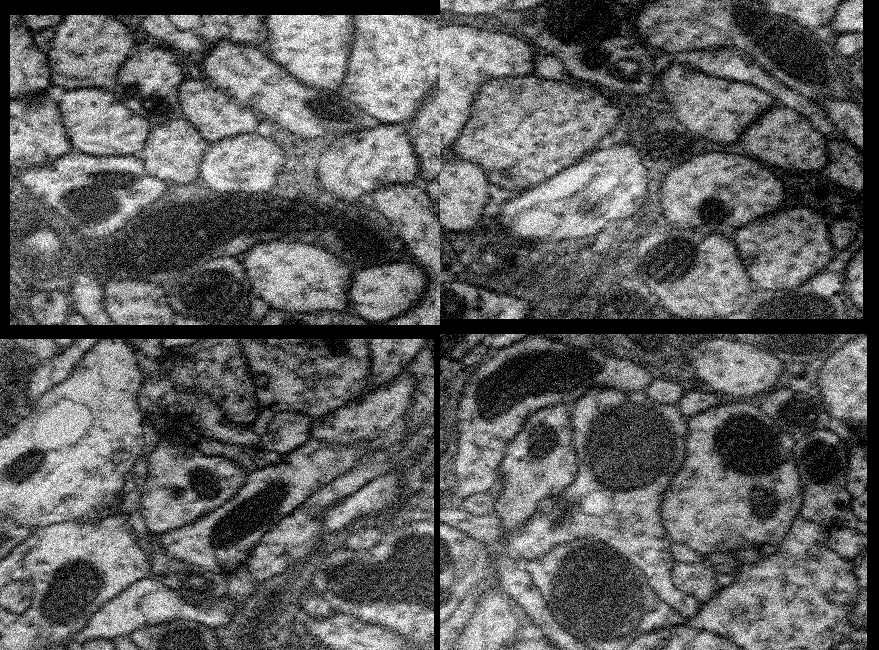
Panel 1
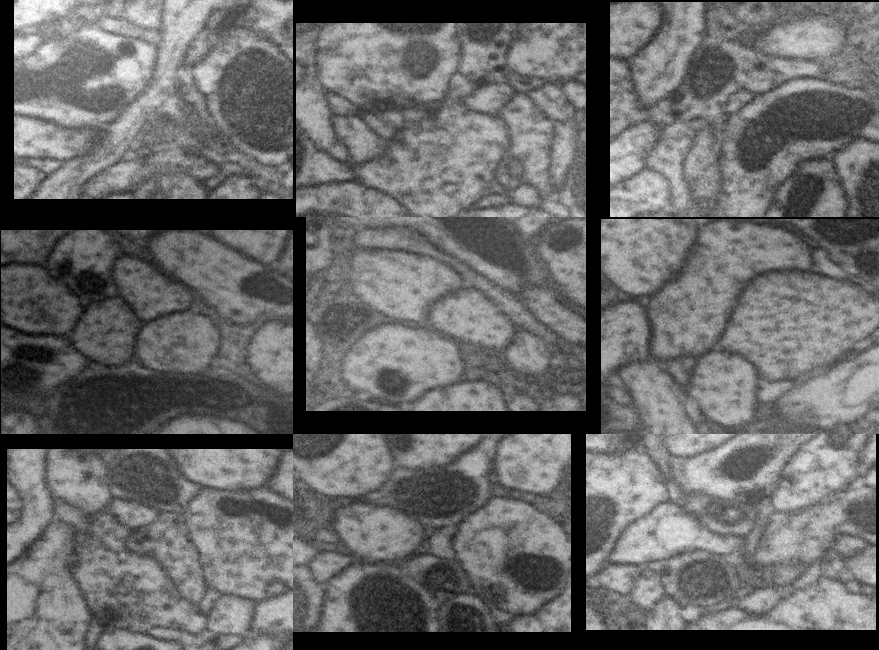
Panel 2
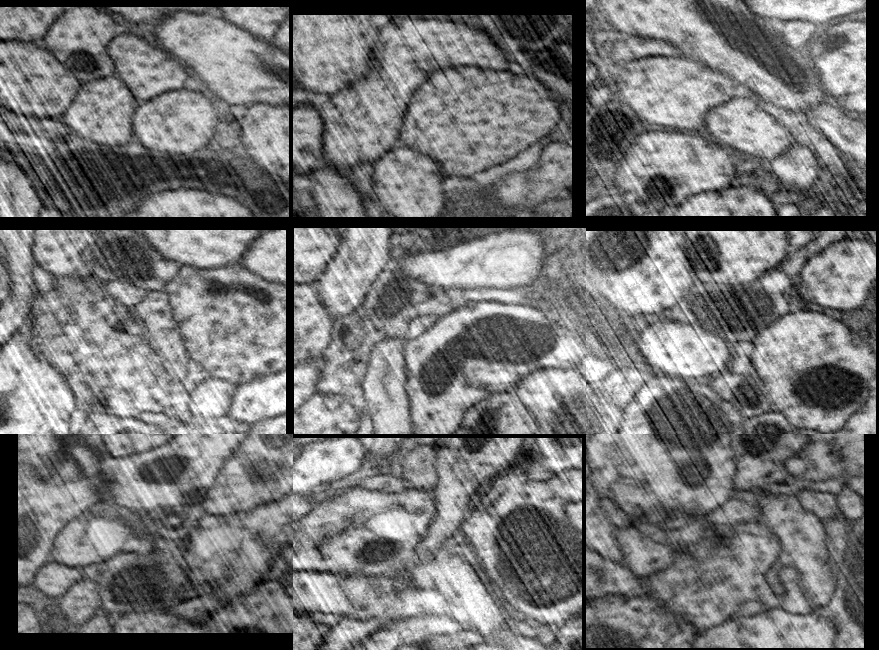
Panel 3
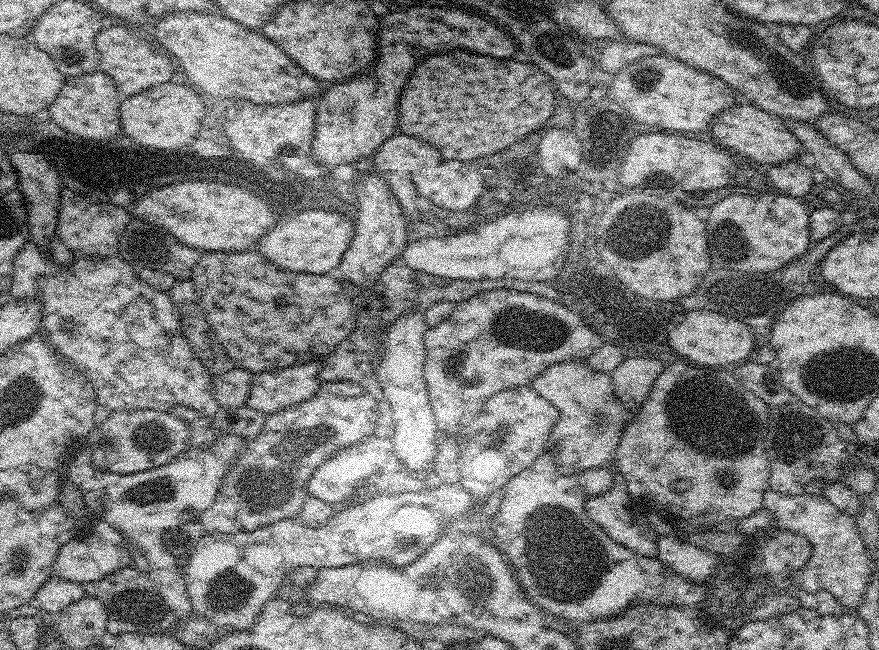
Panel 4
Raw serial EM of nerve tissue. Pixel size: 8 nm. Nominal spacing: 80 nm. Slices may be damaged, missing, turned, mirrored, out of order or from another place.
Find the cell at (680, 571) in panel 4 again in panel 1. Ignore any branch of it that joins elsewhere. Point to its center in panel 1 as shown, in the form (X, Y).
(700, 579)

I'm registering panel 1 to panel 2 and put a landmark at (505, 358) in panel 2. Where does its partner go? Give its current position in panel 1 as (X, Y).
(828, 184)

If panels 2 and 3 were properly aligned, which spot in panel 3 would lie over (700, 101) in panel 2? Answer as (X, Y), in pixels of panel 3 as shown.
(383, 327)

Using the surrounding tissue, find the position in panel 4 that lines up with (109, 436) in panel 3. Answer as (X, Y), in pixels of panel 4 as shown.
(110, 455)

